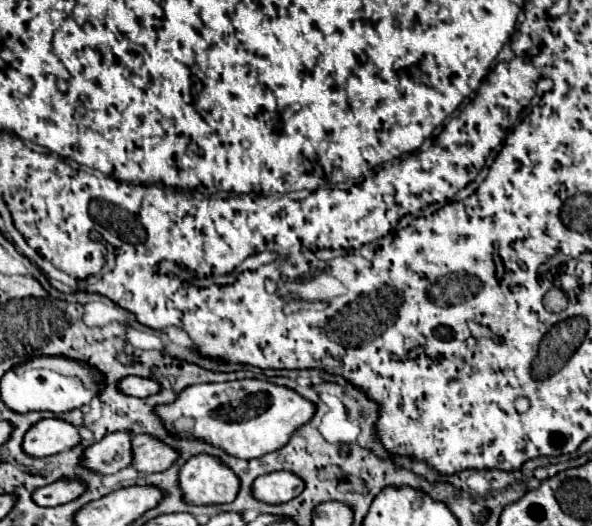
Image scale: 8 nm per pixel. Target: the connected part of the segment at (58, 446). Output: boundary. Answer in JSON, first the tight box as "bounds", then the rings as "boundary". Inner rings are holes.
{"bounds":[24,418,82,458],"boundary":[[[46,418],[34,424],[24,436],[24,452],[36,458],[52,456],[78,446],[82,440],[80,430],[60,418]]]}

